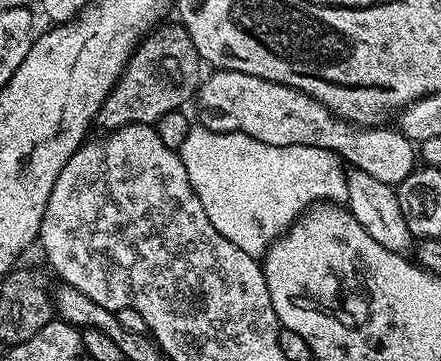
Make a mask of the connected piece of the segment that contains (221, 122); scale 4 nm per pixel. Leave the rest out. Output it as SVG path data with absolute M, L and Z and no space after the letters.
M245 71L211 72L212 76L201 82L195 96L194 104L200 110L199 122L210 128L211 131L241 131L250 137L260 139L263 143L274 145L310 145L324 147L327 151L335 151L349 168L358 171L370 171L374 177L389 181L399 181L408 176L408 147L410 140L395 126L361 125L347 123L340 119L329 107L319 103L314 97L294 89L290 85L282 85L274 81L266 81L262 77L254 77Z

